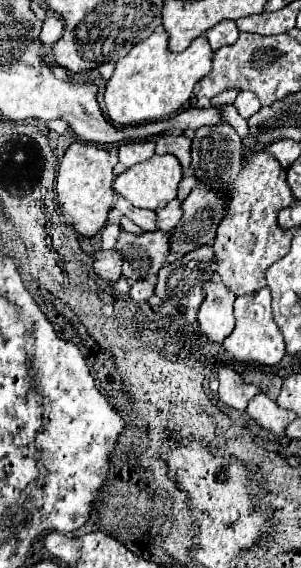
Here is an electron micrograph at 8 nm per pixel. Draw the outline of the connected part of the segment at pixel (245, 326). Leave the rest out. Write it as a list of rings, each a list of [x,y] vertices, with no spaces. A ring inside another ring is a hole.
[[[264,287],[260,291],[236,297],[234,303],[234,315],[236,315],[236,329],[230,337],[224,339],[224,349],[238,361],[256,361],[260,365],[276,365],[284,355],[284,339],[278,331],[274,319],[272,319],[272,307],[270,307],[270,291]]]

